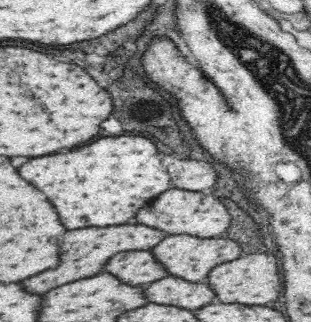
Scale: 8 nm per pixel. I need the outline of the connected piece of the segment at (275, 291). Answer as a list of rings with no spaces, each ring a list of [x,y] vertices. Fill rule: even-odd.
[[[254,253],[254,255],[240,257],[236,261],[214,267],[214,271],[208,275],[208,283],[216,291],[216,297],[220,303],[266,305],[270,301],[276,301],[282,293],[282,277],[278,271],[280,269],[278,269],[278,261],[274,255]]]

